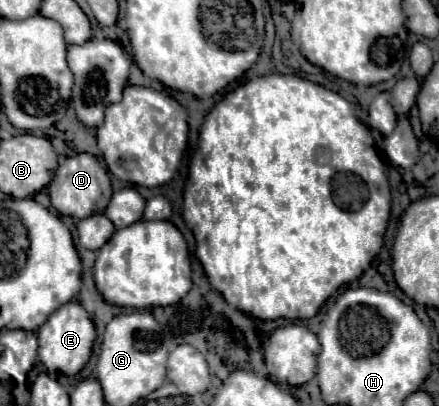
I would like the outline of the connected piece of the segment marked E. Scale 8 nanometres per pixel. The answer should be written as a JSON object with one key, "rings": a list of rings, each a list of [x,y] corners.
{"rings":[[[69,301],[69,305],[63,305],[61,309],[57,309],[57,313],[49,315],[49,321],[45,321],[41,329],[37,329],[37,339],[39,339],[39,359],[49,373],[59,371],[65,375],[77,375],[91,357],[95,327],[93,321],[89,319],[89,313],[77,301]]]}

